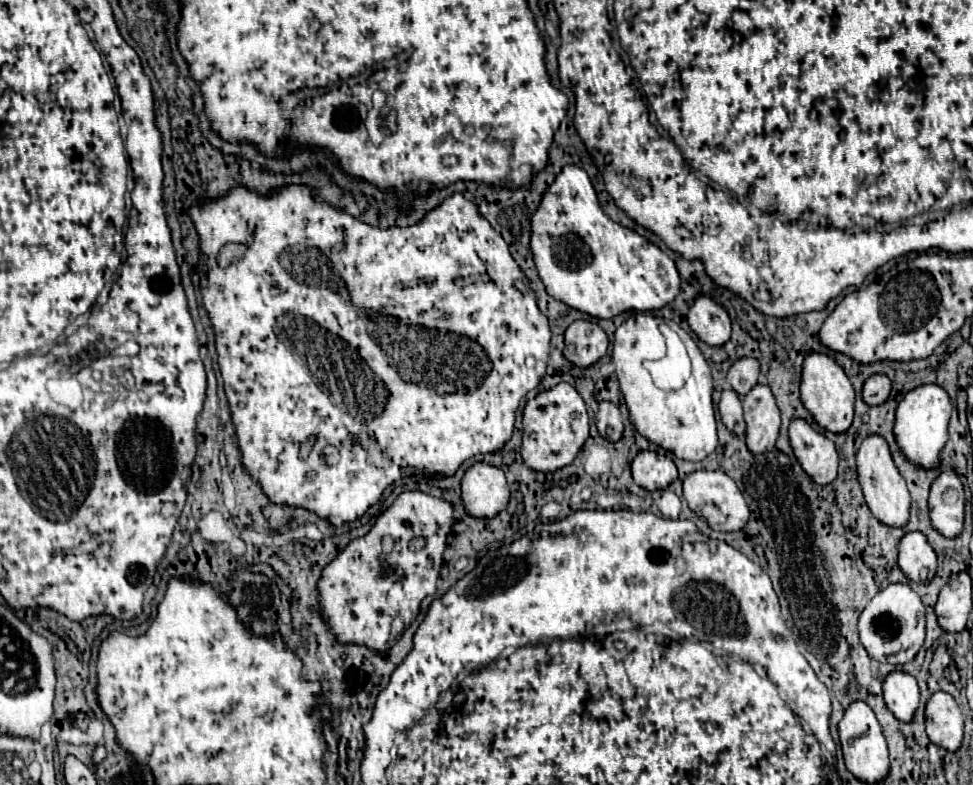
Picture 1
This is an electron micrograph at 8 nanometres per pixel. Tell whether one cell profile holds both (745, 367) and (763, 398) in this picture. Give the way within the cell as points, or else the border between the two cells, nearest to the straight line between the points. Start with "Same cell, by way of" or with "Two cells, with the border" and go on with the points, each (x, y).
Two cells, with the border (742, 398), (746, 394), (748, 394), (748, 392), (750, 392), (750, 390), (752, 390), (752, 388), (756, 386), (756, 384), (759, 384), (761, 381)

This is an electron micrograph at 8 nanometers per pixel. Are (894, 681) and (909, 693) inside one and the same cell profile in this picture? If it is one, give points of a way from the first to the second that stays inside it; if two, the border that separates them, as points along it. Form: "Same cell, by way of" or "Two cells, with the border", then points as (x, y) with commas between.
Same cell, by way of (901, 685)

